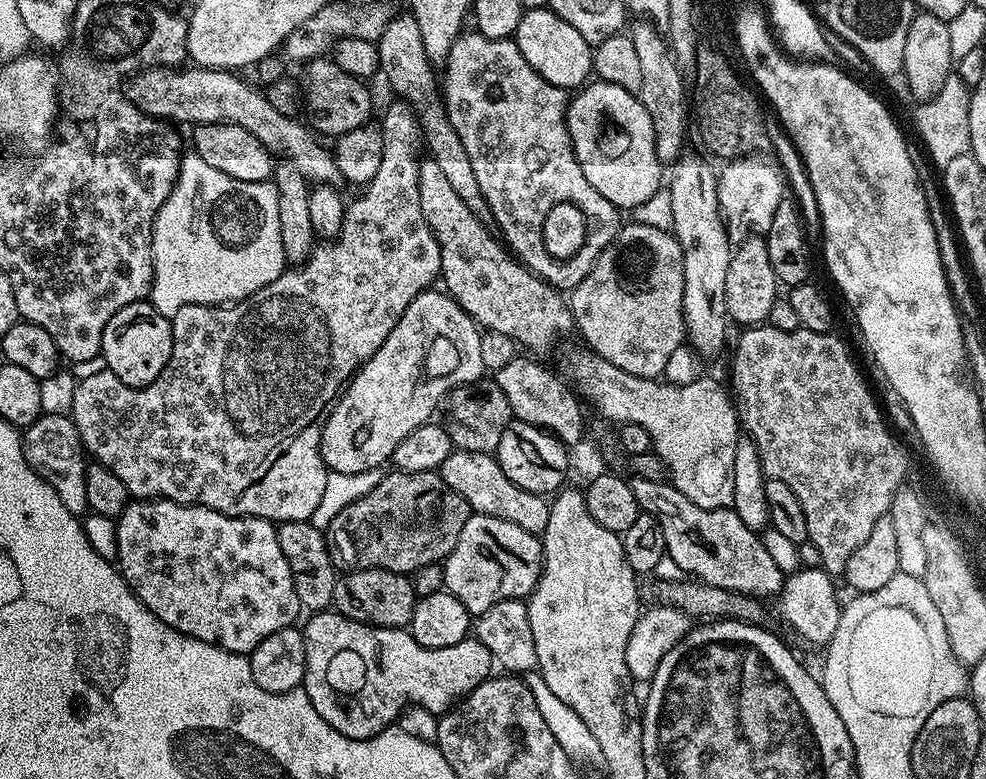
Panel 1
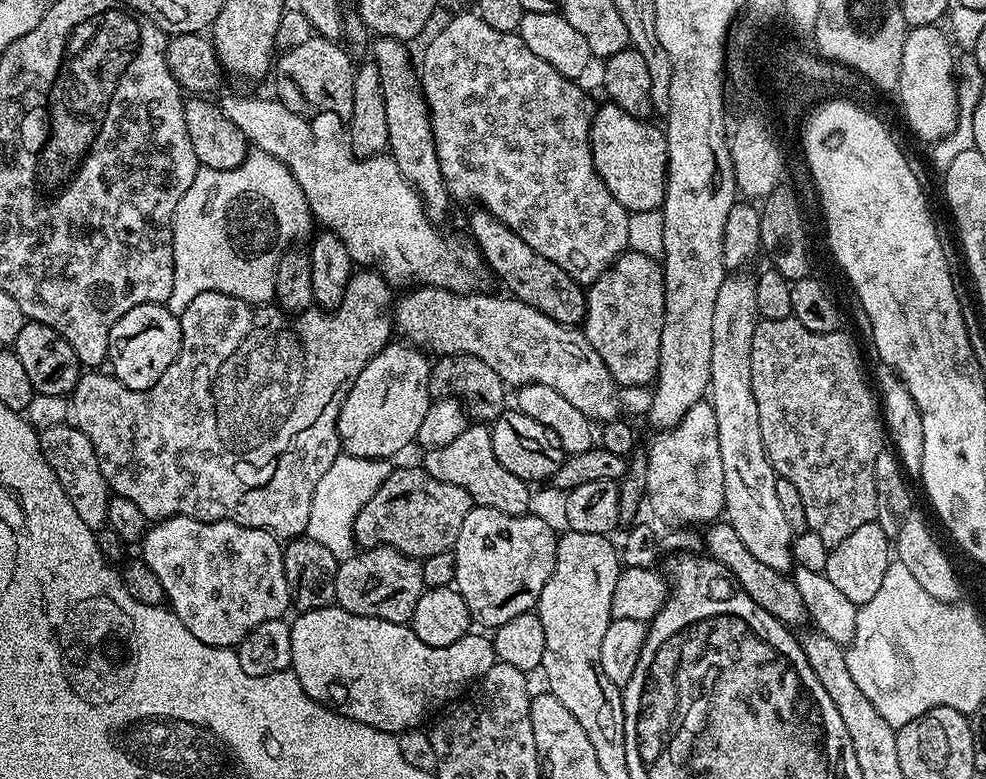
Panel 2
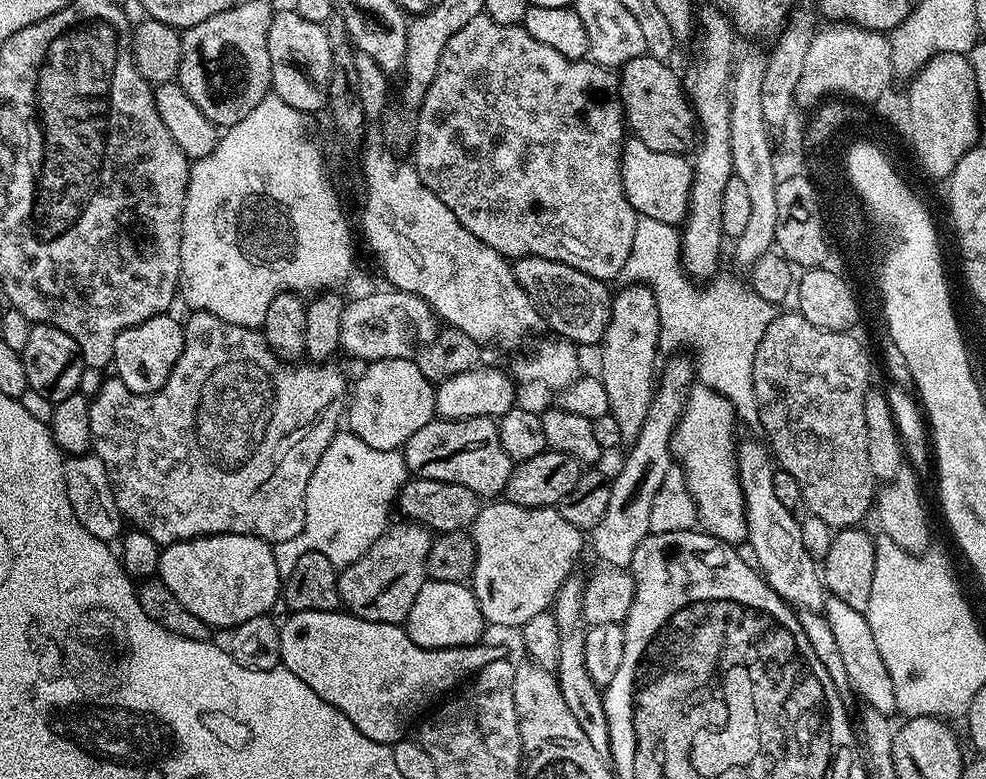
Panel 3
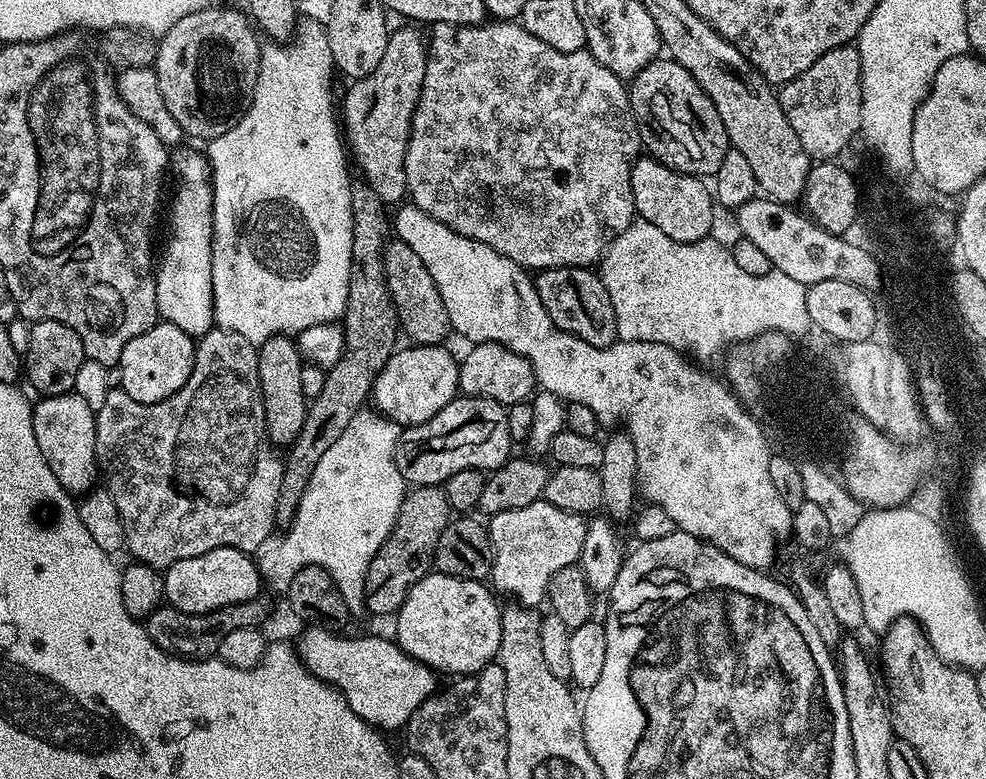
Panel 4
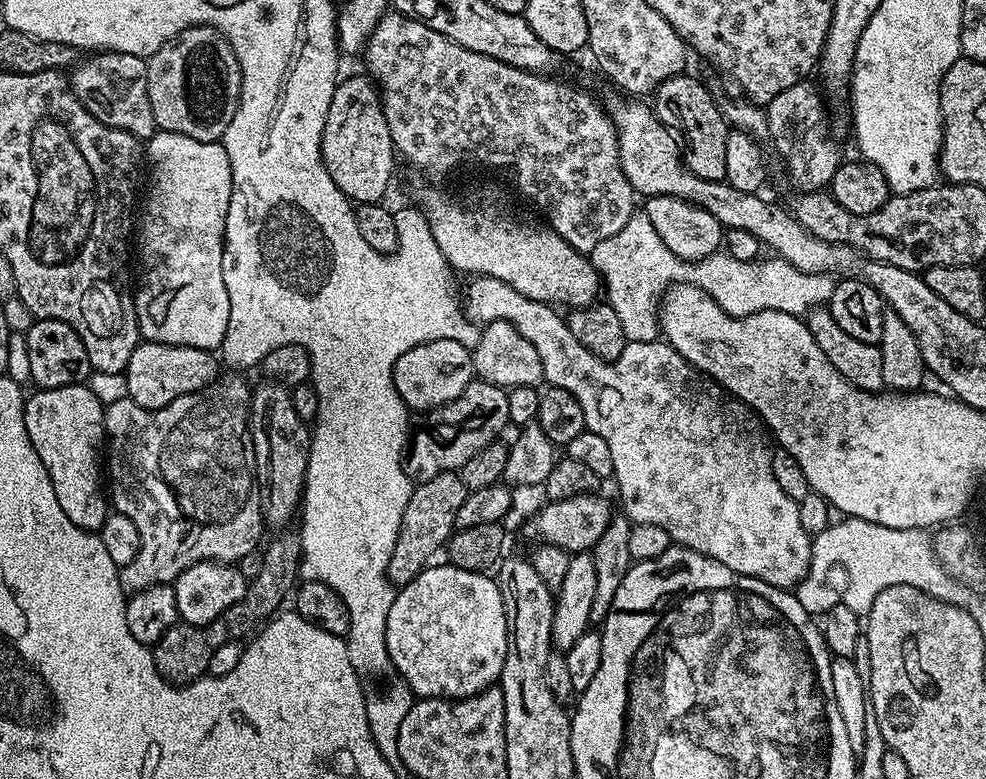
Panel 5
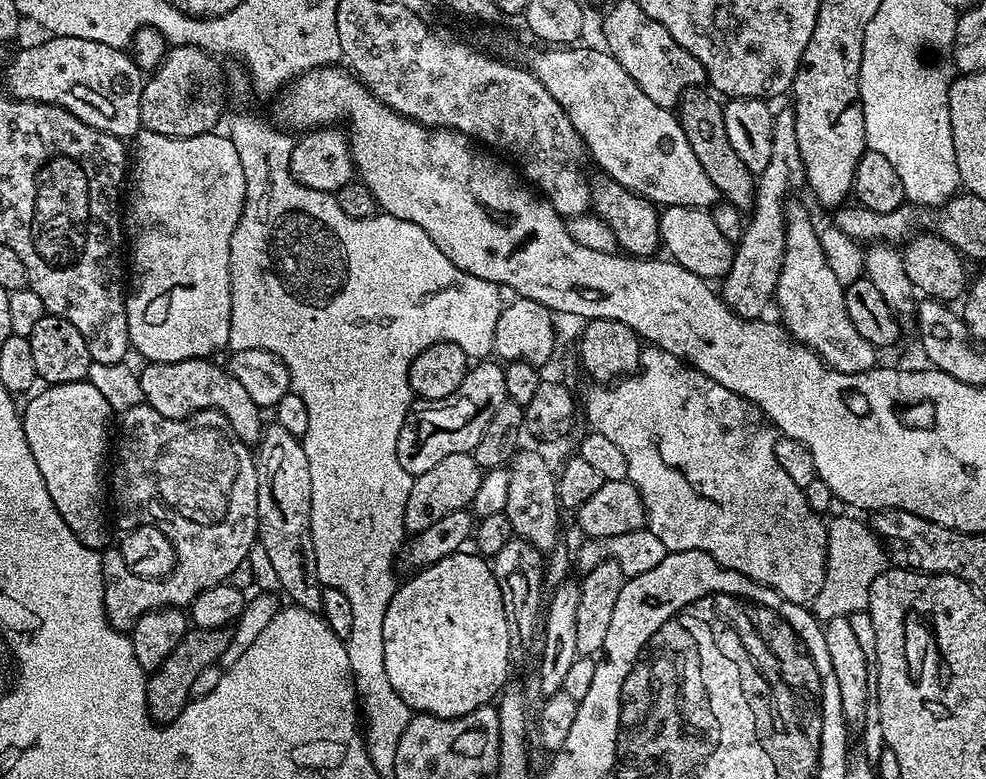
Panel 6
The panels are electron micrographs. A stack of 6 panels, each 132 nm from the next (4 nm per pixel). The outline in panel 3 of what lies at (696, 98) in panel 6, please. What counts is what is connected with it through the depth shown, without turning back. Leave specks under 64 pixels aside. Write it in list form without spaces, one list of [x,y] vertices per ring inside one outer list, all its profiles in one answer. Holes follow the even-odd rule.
[[[650,55],[630,58],[619,69],[620,101],[624,107],[627,127],[635,139],[646,142],[650,150],[688,154],[698,143],[696,113],[684,95],[681,77],[671,63]]]

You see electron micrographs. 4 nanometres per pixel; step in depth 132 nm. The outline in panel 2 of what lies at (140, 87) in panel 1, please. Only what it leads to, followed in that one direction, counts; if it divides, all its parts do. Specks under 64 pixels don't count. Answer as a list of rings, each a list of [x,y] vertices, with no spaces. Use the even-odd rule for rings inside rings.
[[[228,96],[219,101],[220,108],[242,130],[253,149],[278,158],[290,170],[290,174],[302,186],[306,194],[308,210],[325,229],[342,238],[342,246],[350,254],[353,265],[371,266],[385,280],[404,284],[407,280],[416,280],[417,285],[445,288],[457,294],[467,294],[479,289],[486,276],[486,265],[480,249],[471,239],[447,240],[437,225],[430,223],[420,201],[420,195],[402,178],[392,157],[387,154],[357,158],[346,143],[346,122],[338,114],[316,112],[312,124],[299,112],[293,112],[279,99],[263,100],[260,96]]]

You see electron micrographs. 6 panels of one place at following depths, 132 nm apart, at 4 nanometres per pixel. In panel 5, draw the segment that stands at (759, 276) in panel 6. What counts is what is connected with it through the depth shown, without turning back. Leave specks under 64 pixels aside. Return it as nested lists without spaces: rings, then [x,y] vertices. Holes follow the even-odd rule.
[[[811,79],[799,80],[794,86],[782,90],[782,94],[778,94],[778,98],[774,98],[766,106],[767,139],[772,139],[777,154],[788,167],[789,178],[804,194],[823,189],[832,181],[842,163],[840,148],[832,141],[828,124],[824,121],[825,97],[821,89],[817,85],[816,89],[812,83]]]

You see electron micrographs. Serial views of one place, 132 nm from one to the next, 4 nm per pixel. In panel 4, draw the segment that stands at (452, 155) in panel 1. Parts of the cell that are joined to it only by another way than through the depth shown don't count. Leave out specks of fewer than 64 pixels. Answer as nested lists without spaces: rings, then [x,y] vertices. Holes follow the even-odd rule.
[[[591,267],[587,268],[542,268],[535,273],[536,293],[556,328],[568,332],[590,346],[609,348],[617,343],[614,305],[610,303],[610,294],[602,286],[599,275]]]

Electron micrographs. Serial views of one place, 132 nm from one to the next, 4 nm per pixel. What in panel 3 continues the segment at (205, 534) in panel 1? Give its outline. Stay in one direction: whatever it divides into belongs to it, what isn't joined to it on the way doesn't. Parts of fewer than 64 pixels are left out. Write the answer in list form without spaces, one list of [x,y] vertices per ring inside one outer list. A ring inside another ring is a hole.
[[[199,536],[193,540],[179,540],[177,544],[163,545],[158,578],[163,584],[170,586],[170,594],[174,594],[174,598],[178,598],[178,602],[182,602],[182,606],[186,606],[190,614],[202,618],[202,622],[206,622],[209,629],[231,630],[242,622],[250,622],[250,618],[269,615],[276,600],[278,604],[282,596],[282,568],[280,572],[279,562],[281,563],[273,545],[257,536]]]

